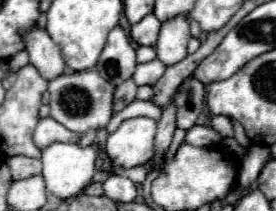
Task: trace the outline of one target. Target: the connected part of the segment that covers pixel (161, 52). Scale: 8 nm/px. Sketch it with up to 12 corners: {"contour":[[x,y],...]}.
{"contour":[[188,20],[162,24],[156,54],[166,66],[186,58]]}

